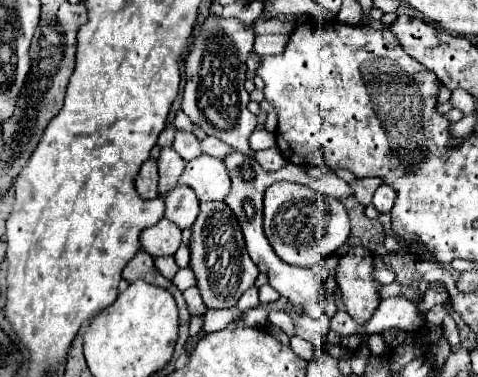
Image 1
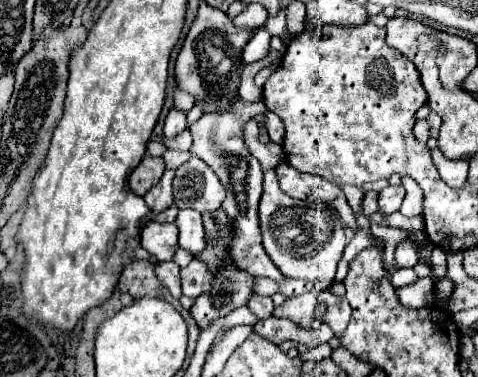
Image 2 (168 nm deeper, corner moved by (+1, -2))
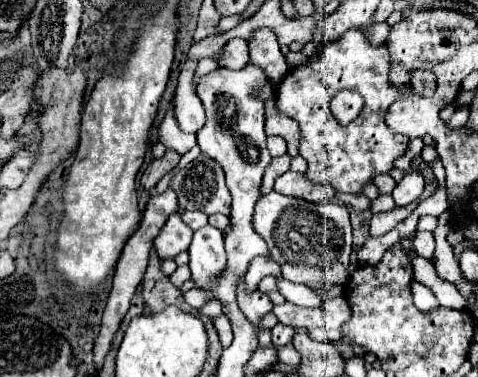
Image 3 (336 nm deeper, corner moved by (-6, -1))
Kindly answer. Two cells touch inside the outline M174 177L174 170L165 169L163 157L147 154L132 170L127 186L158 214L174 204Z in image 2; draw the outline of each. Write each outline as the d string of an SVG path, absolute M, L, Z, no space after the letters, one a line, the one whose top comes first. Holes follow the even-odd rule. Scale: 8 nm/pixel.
M147 154L138 166L132 170L127 186L134 194L144 198L148 190L152 189L160 181L164 170L163 157Z
M165 169L164 174L156 186L148 190L144 195L144 202L150 207L152 212L158 214L159 211L166 209L174 204L173 195L173 181L175 171L172 169Z

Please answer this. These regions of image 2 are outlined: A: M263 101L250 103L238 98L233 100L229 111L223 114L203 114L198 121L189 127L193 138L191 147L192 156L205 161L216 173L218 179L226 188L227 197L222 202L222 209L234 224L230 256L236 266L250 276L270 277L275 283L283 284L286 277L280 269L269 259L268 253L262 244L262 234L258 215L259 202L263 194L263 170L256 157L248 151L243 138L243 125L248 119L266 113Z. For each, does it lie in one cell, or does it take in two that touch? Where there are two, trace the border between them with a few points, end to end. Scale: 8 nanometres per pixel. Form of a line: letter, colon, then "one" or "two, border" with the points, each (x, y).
A: one

